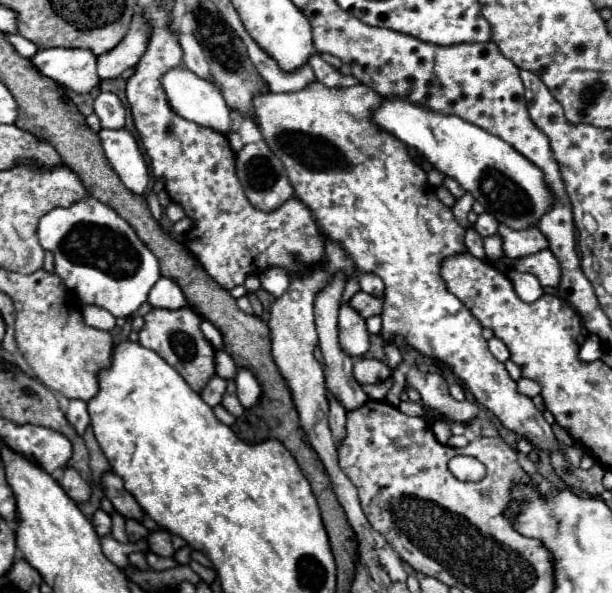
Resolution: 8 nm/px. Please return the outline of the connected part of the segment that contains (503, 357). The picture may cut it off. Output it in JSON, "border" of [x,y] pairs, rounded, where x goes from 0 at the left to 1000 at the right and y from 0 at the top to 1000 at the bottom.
{"border":[[[806,568],[806,572],[799,575],[799,592],[802,592],[815,609],[828,609],[828,605],[832,605],[832,589],[828,589],[825,578],[822,578],[819,572],[812,572],[812,568]]]}

